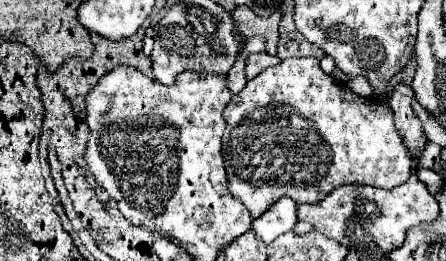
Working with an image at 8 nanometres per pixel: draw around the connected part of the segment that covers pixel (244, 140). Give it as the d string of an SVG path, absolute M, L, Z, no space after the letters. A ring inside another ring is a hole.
M316 57L284 59L278 65L262 71L258 77L248 81L246 87L238 95L232 97L232 101L224 109L224 121L226 121L226 129L222 135L222 157L224 157L224 165L226 165L226 173L228 173L228 189L234 197L238 197L248 207L252 219L266 213L270 209L270 205L274 205L280 197L290 197L296 203L316 203L316 201L322 201L328 193L332 193L336 187L346 185L346 183L360 183L360 185L372 185L372 187L380 187L380 189L394 189L410 177L410 157L408 157L408 153L404 153L404 143L400 141L400 135L394 129L392 109L386 103L380 105L380 101L358 97L346 85L340 85L338 81L334 81L332 75L328 75L320 69L320 61Z

